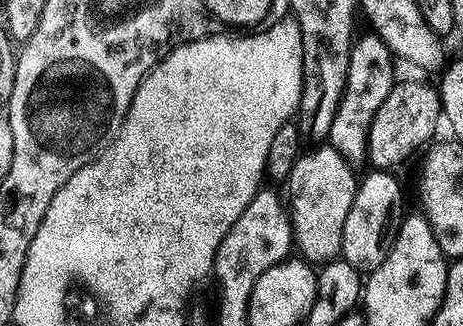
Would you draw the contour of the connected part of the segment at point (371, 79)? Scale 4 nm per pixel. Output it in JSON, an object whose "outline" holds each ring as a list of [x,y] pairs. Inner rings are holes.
{"outline":[[[374,32],[366,33],[360,33],[354,39],[347,69],[347,83],[343,86],[339,107],[327,133],[329,145],[355,168],[368,161],[367,137],[371,131],[373,116],[377,116],[377,108],[385,104],[385,96],[389,96],[397,81],[395,75],[397,62],[391,49]]]}

